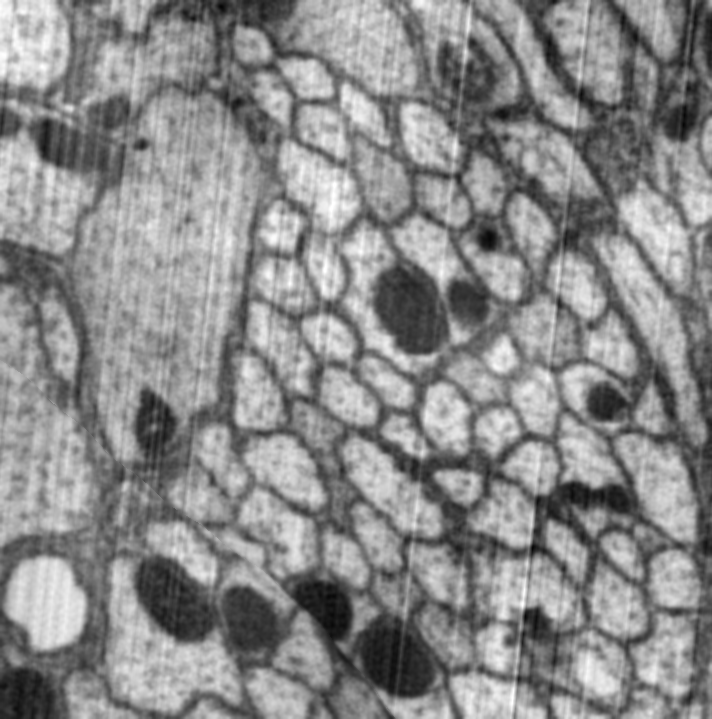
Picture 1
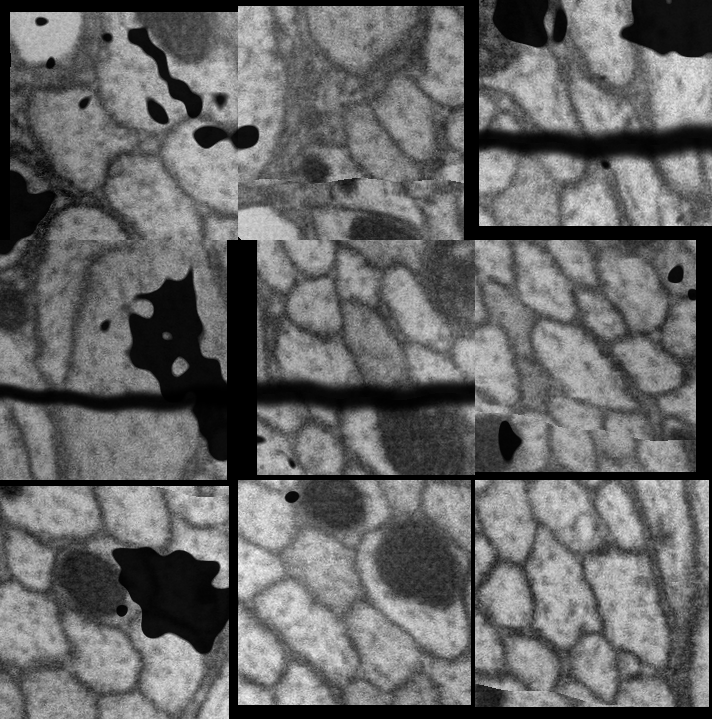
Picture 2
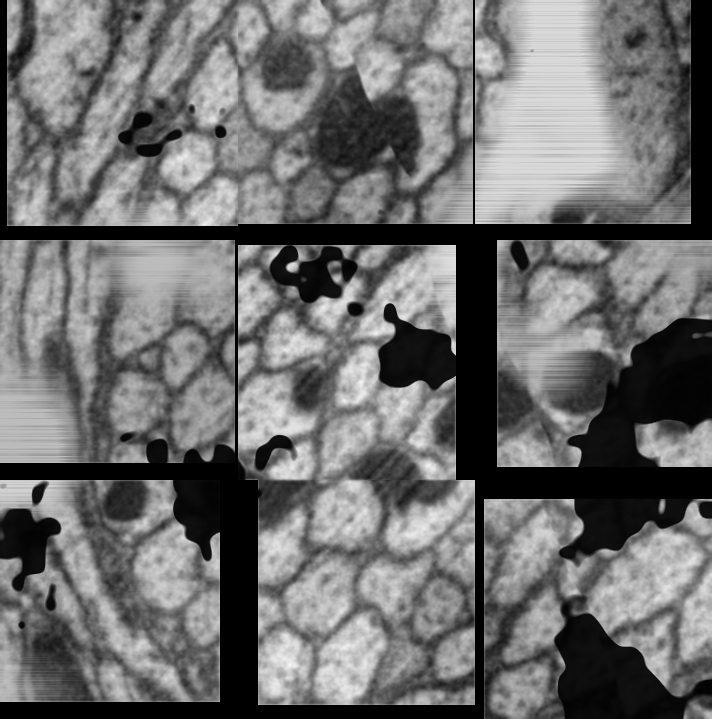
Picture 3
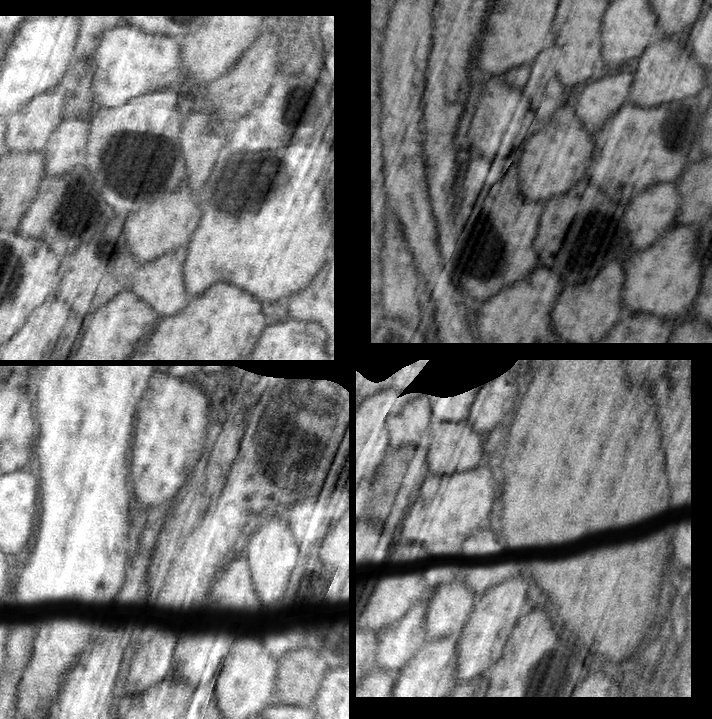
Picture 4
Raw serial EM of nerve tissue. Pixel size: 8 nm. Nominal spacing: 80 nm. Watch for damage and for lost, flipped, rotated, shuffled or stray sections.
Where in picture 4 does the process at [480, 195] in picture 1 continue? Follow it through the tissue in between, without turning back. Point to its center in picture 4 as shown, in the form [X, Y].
[310, 523]

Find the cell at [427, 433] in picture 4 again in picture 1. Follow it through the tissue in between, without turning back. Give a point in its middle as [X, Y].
[366, 115]

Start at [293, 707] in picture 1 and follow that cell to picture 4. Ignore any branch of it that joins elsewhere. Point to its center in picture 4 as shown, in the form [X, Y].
[161, 283]

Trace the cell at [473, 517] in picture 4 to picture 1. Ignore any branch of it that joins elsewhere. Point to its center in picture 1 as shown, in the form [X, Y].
[330, 194]

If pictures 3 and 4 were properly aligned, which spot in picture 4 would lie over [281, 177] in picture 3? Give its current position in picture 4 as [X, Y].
[264, 653]

